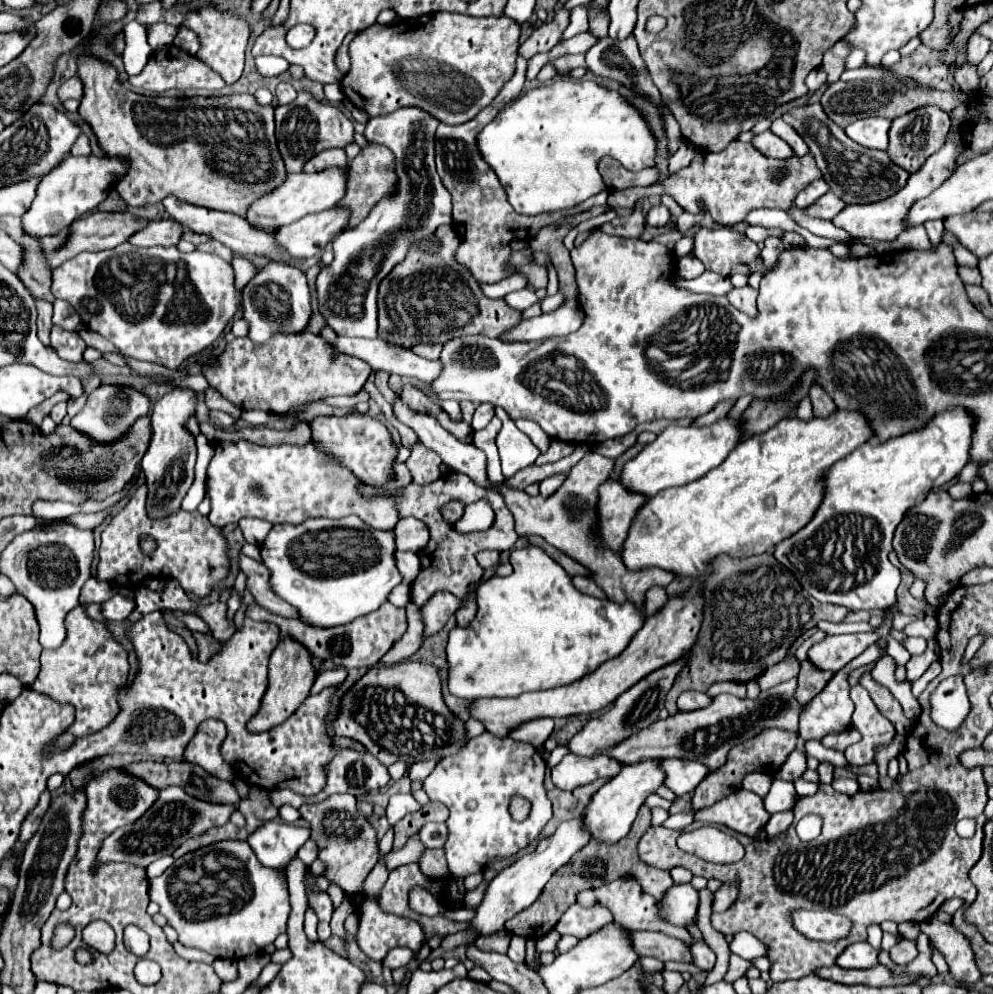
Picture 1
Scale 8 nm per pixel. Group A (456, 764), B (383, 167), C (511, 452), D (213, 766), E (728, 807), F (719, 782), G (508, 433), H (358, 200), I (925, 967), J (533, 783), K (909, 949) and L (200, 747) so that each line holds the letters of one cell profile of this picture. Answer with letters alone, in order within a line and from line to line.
A J
B H
C G
D L
E
F
I
K

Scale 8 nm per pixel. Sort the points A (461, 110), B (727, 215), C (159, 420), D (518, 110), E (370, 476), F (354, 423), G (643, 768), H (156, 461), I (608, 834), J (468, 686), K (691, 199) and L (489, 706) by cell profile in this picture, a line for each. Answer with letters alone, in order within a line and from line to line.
A
B K
C H
D
E F
G I
J
L

